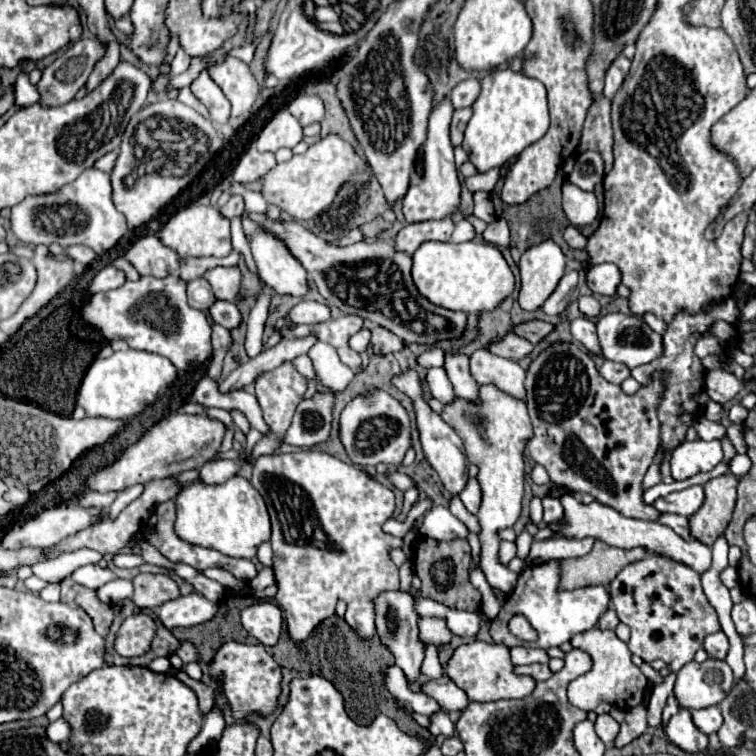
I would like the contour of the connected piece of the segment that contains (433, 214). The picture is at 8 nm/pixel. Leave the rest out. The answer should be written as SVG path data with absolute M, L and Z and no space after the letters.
M446 100L434 108L430 114L430 126L428 126L428 140L424 144L424 174L420 182L412 184L408 188L408 194L404 196L402 202L402 214L406 222L416 224L416 222L428 222L428 220L440 220L440 218L452 218L454 214L460 212L460 178L458 178L458 168L454 164L454 148L450 144L448 136L448 126L452 118L452 104Z

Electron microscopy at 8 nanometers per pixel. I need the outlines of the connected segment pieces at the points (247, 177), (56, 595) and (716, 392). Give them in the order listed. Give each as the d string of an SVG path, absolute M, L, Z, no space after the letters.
M248 150L238 166L234 168L234 180L240 184L246 182L256 182L260 178L264 178L264 174L268 174L268 170L276 166L276 156L272 152L260 152L260 150Z
M52 583L41 591L41 598L47 602L60 601L60 583Z
M710 370L706 374L706 394L720 402L720 404L726 404L728 400L732 400L736 396L736 392L742 388L742 380L738 380L736 376L732 376L730 372L726 370Z

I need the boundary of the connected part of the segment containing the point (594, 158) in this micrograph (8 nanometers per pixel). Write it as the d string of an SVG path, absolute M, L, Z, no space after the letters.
M580 152L574 164L574 170L570 172L568 180L578 186L584 192L592 192L596 184L600 184L604 178L604 160L598 152Z

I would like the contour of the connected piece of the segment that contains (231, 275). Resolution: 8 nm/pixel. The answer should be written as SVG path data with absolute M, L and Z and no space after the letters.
M216 266L212 270L206 270L204 276L210 286L212 286L212 292L218 300L228 300L228 302L234 302L238 304L242 300L240 296L240 288L242 288L242 280L244 280L244 274L238 266Z

